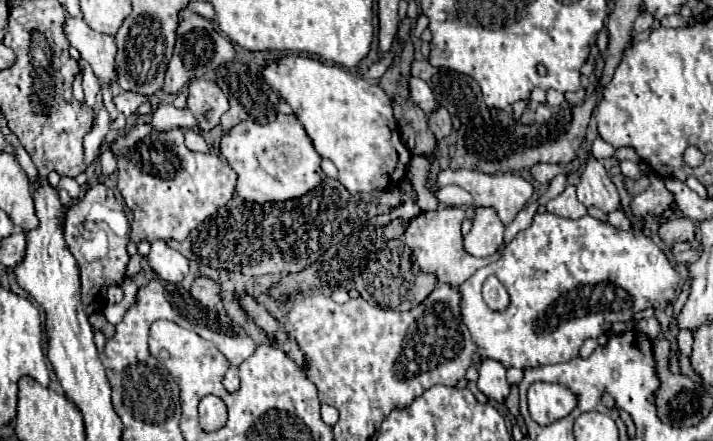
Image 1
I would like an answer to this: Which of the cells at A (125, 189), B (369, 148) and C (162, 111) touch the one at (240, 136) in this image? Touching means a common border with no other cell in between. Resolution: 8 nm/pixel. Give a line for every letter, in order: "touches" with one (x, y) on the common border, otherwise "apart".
A: touches (233, 169)
B: touches (308, 136)
C: apart

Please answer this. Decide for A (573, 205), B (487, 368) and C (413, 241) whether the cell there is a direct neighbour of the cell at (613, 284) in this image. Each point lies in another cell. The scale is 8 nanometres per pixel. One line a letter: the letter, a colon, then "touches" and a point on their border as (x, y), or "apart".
A: touches (565, 217)
B: touches (493, 359)
C: touches (484, 265)

